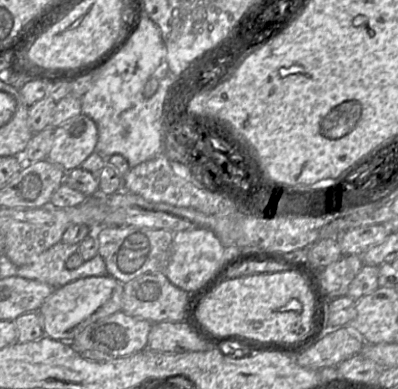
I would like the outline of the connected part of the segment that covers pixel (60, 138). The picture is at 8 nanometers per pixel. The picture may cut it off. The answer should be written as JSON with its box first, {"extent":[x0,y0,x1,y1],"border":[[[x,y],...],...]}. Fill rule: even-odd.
{"extent":[47,113,98,172],"border":[[[81,113],[54,128],[53,144],[47,159],[66,172],[80,167],[97,150],[98,127]]]}

